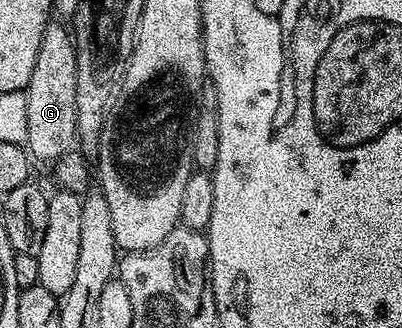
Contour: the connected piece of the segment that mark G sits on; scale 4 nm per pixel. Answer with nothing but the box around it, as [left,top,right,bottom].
[25,21,77,163]

